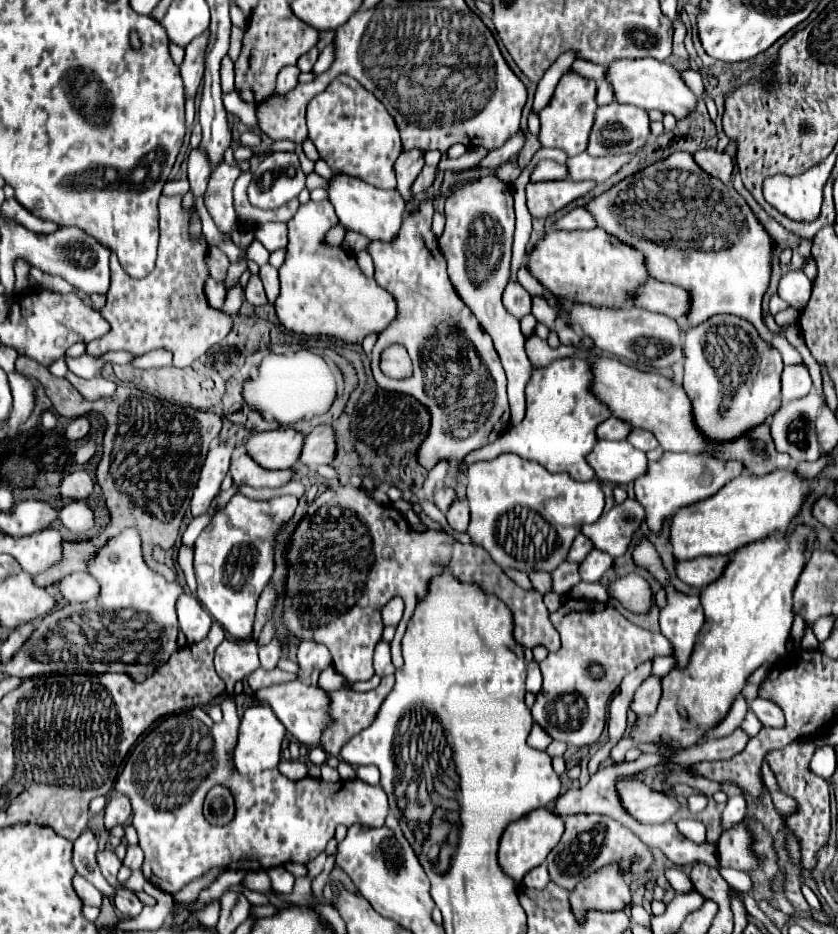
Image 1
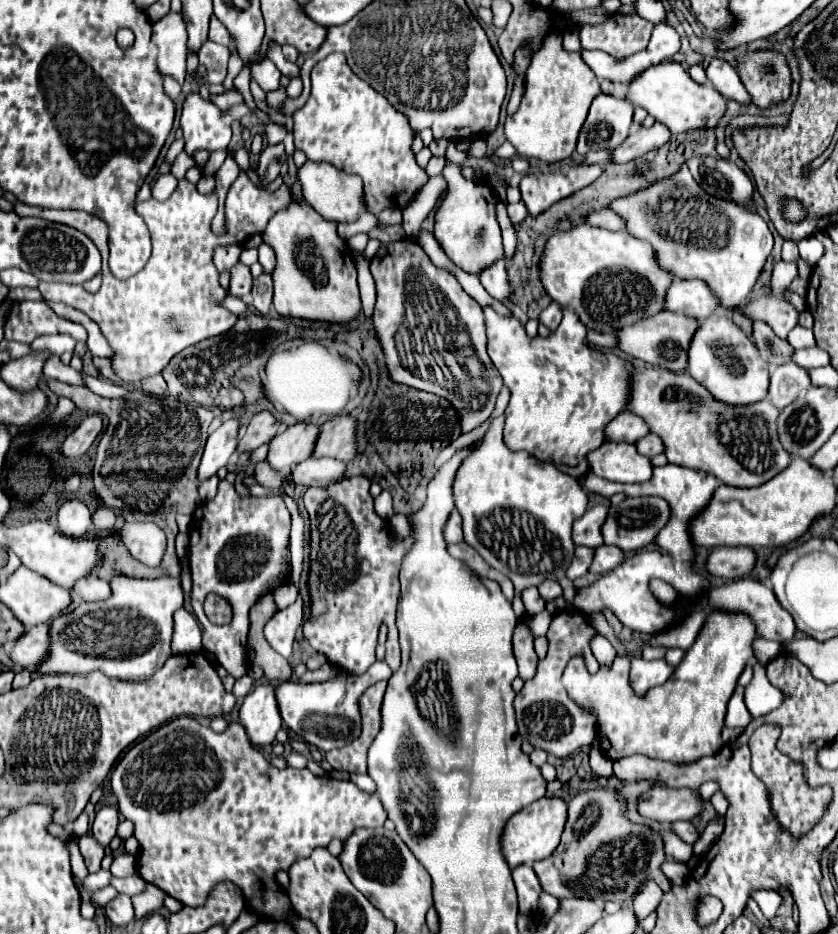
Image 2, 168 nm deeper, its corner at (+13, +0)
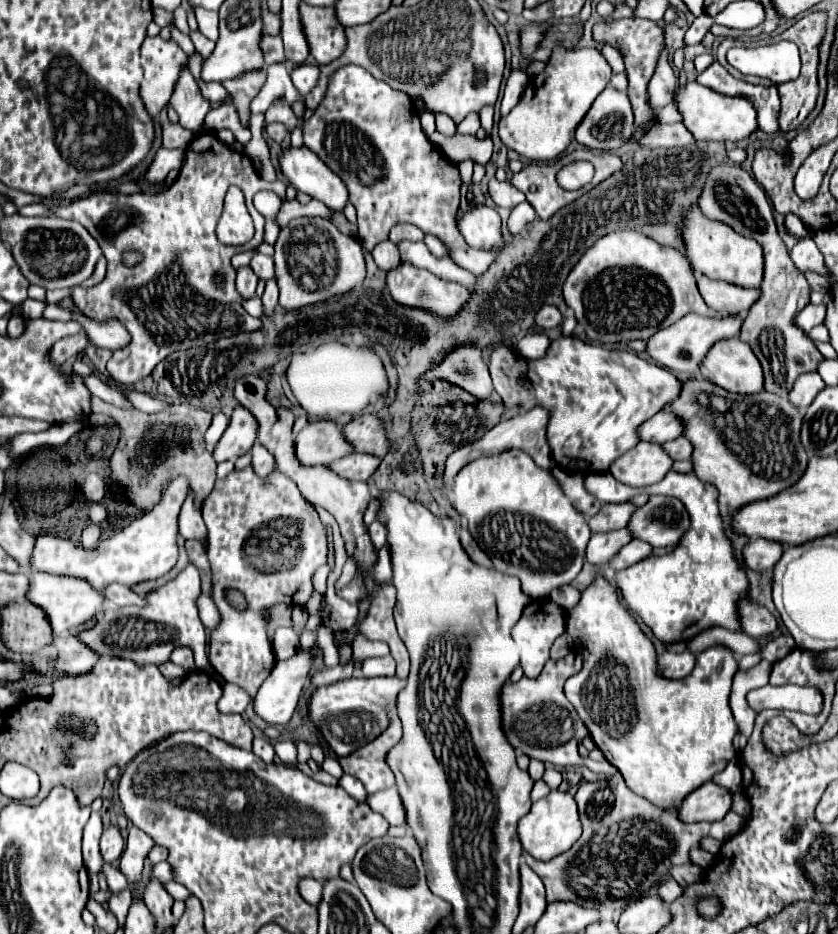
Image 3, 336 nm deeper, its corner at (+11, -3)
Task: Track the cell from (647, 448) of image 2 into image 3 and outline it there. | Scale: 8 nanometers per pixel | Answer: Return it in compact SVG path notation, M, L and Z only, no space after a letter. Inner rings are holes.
M678 438L678 440L670 440L666 444L662 444L662 448L674 458L674 460L690 460L692 456L692 444L686 438Z

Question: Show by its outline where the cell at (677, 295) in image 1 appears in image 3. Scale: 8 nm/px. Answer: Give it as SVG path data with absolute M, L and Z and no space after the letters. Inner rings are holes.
M706 276L698 278L698 290L704 302L722 314L746 314L760 296L760 288L742 288Z

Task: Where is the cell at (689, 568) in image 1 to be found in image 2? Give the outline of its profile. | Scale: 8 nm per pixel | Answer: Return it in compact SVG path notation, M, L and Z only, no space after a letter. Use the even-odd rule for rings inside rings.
M716 547L706 559L706 571L712 577L746 577L754 569L756 553L750 547Z

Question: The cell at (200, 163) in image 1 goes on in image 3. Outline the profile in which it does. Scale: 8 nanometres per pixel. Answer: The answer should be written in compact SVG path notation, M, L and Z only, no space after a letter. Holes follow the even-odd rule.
M188 66L182 68L170 104L178 112L178 124L188 130L198 130L204 124L204 116L210 112L210 102L202 96Z

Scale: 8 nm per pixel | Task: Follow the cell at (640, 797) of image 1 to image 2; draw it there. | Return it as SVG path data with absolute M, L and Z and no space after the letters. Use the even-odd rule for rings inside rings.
M666 785L652 787L654 795L640 795L638 797L638 813L646 819L658 823L674 823L674 821L690 821L694 819L700 809L702 801L698 791L690 789L668 789Z

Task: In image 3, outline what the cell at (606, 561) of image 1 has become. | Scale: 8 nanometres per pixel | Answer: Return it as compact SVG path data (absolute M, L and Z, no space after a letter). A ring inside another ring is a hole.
M632 540L630 544L626 544L626 546L608 562L608 566L618 572L618 570L624 570L624 568L628 568L628 566L632 566L632 564L638 564L638 562L646 560L652 552L654 552L654 548L652 548L650 544L646 544L646 542L642 542L642 540Z

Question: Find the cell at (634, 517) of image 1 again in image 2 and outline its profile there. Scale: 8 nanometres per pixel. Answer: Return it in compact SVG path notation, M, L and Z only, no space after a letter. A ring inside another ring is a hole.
M636 497L636 499L624 499L620 505L612 505L608 509L608 517L604 521L602 537L604 545L616 545L622 551L638 551L646 545L650 545L656 537L656 533L666 525L670 517L670 507L660 497Z

